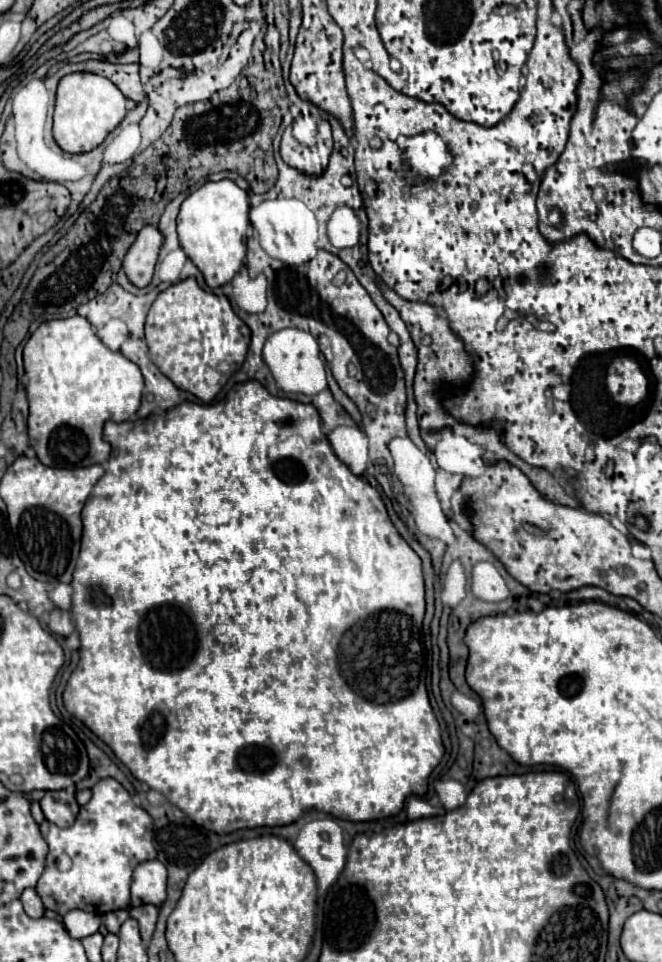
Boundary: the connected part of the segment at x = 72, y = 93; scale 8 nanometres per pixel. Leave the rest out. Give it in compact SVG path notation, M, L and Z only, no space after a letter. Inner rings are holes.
M69 73L57 87L53 137L65 153L87 153L105 141L105 137L125 119L125 113L127 99L109 79L93 73Z

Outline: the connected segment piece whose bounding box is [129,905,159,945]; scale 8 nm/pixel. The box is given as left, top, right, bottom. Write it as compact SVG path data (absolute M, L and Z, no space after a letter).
M141 905L139 909L135 909L135 907L131 907L131 909L129 909L129 915L131 915L133 919L137 919L137 923L139 923L141 939L143 939L143 943L145 943L145 945L149 943L149 939L151 939L153 931L155 931L157 913L159 913L159 911L157 911L157 907L155 907L155 905Z

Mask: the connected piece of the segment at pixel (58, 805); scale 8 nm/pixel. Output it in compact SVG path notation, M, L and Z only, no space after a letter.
M45 791L45 797L39 803L45 819L57 827L69 827L79 815L79 803L67 791Z

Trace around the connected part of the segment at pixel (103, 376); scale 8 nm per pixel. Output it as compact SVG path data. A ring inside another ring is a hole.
M79 315L41 323L25 343L23 359L29 379L29 441L37 459L47 467L87 467L105 463L109 459L111 445L103 441L103 423L107 419L121 423L137 413L143 393L143 375L139 367L119 351L107 349L95 335L91 323Z

